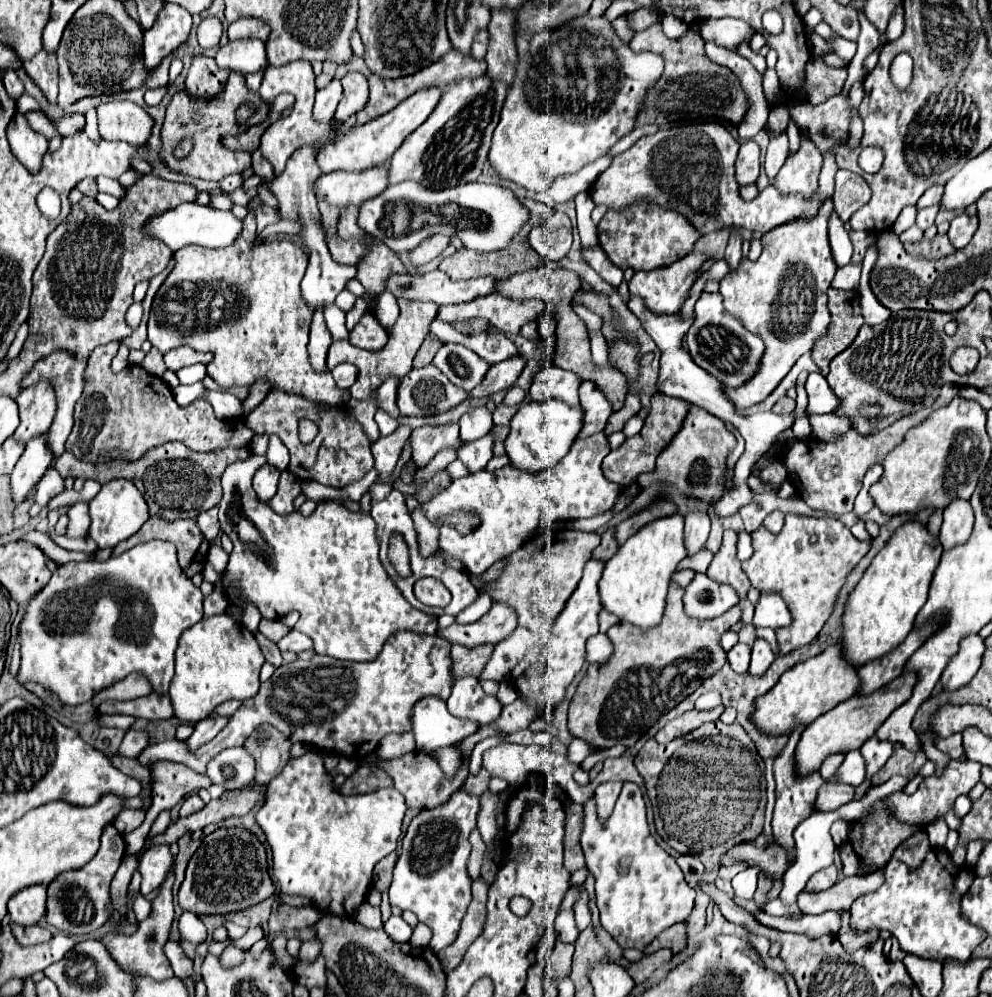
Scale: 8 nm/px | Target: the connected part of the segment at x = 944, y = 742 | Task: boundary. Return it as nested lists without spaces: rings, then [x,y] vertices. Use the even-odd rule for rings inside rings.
[[[954,733],[950,737],[944,737],[936,743],[936,747],[944,753],[948,753],[952,759],[960,759],[962,757],[962,733]]]

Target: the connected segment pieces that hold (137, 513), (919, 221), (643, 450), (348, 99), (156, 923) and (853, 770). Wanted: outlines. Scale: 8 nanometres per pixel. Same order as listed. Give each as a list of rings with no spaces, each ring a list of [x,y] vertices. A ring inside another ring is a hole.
[[[112,479],[108,483],[102,485],[100,493],[88,503],[90,505],[90,531],[88,535],[96,541],[96,545],[100,549],[104,547],[114,547],[120,541],[128,539],[130,535],[134,535],[142,523],[146,523],[148,519],[148,507],[146,501],[142,497],[142,493],[134,487],[132,481],[128,479]]]
[[[932,205],[932,207],[926,207],[926,209],[922,209],[922,211],[918,211],[918,215],[916,215],[916,225],[924,231],[924,229],[928,229],[930,225],[934,225],[934,219],[936,219],[936,213],[938,213],[938,205]]]
[[[654,393],[652,395],[652,407],[650,407],[650,413],[644,421],[644,427],[638,435],[626,439],[618,449],[610,451],[606,457],[604,457],[604,463],[602,463],[602,471],[606,475],[606,479],[610,479],[612,483],[618,483],[622,487],[628,487],[636,481],[636,477],[644,471],[652,471],[654,469],[654,461],[656,457],[660,455],[660,451],[676,437],[676,433],[682,429],[682,423],[688,415],[688,409],[690,409],[690,403],[684,401],[684,399],[674,399],[670,395],[662,395],[662,393]]]
[[[358,71],[346,73],[342,77],[342,87],[344,87],[344,97],[336,109],[334,121],[346,121],[350,115],[358,113],[368,99],[368,81]]]
[[[174,865],[170,867],[164,883],[160,885],[158,897],[152,901],[152,911],[150,915],[138,923],[138,931],[134,935],[122,935],[122,933],[108,933],[102,943],[106,945],[106,949],[110,951],[110,955],[116,959],[116,963],[122,969],[132,969],[138,971],[142,975],[150,975],[156,981],[168,979],[174,975],[170,961],[166,959],[162,945],[168,941],[168,933],[170,933],[170,925],[174,919],[174,907],[172,907],[172,883],[174,883]]]
[[[850,751],[846,753],[844,761],[840,763],[840,767],[836,769],[834,777],[830,781],[826,781],[828,785],[830,783],[836,783],[836,785],[842,785],[842,783],[850,783],[850,785],[860,785],[864,781],[864,759],[860,755],[860,751]]]

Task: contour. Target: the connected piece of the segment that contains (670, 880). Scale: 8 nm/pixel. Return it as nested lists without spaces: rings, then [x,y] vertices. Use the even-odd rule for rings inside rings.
[[[624,783],[622,793],[616,801],[616,809],[612,817],[606,821],[606,825],[600,825],[596,819],[596,805],[594,799],[590,799],[584,805],[584,831],[580,837],[584,855],[586,855],[586,867],[596,879],[596,905],[600,913],[600,921],[608,933],[623,949],[642,950],[650,941],[654,941],[664,929],[672,927],[678,921],[686,921],[692,907],[696,891],[688,887],[684,873],[680,871],[676,859],[666,853],[656,839],[650,835],[648,823],[646,823],[646,807],[642,799],[642,791],[636,783]]]

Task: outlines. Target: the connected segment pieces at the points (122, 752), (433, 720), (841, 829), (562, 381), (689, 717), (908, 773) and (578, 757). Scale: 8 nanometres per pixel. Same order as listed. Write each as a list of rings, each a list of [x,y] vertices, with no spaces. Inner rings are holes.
[[[128,731],[116,751],[118,757],[138,757],[148,745],[148,735],[144,731]]]
[[[430,695],[420,699],[410,713],[412,733],[416,737],[416,745],[422,751],[436,751],[440,747],[450,747],[456,741],[476,733],[478,723],[462,723],[462,719],[454,719],[448,713],[446,701]]]
[[[838,820],[833,823],[830,834],[837,847],[840,847],[847,841],[848,823],[845,820]]]
[[[556,365],[544,367],[530,387],[530,397],[534,401],[546,401],[546,399],[558,399],[564,401],[570,407],[578,407],[578,387],[582,379],[566,369],[560,369]]]
[[[716,707],[716,709],[710,709],[710,711],[698,711],[698,709],[692,709],[692,711],[686,711],[682,717],[670,721],[666,727],[662,727],[658,733],[656,733],[656,741],[658,743],[670,743],[672,739],[680,737],[680,735],[686,735],[694,729],[698,729],[700,725],[708,723],[708,721],[716,721],[720,717],[724,707]]]
[[[894,743],[894,753],[892,757],[886,761],[886,765],[872,777],[872,785],[884,783],[888,781],[892,775],[904,775],[904,777],[916,777],[918,771],[922,769],[922,765],[928,761],[924,747],[920,743],[920,751],[910,751],[904,749],[902,743]]]
[[[574,739],[570,745],[568,745],[568,757],[570,761],[574,763],[582,763],[588,755],[594,755],[598,753],[600,749],[594,749],[590,743],[586,743],[584,739]]]

